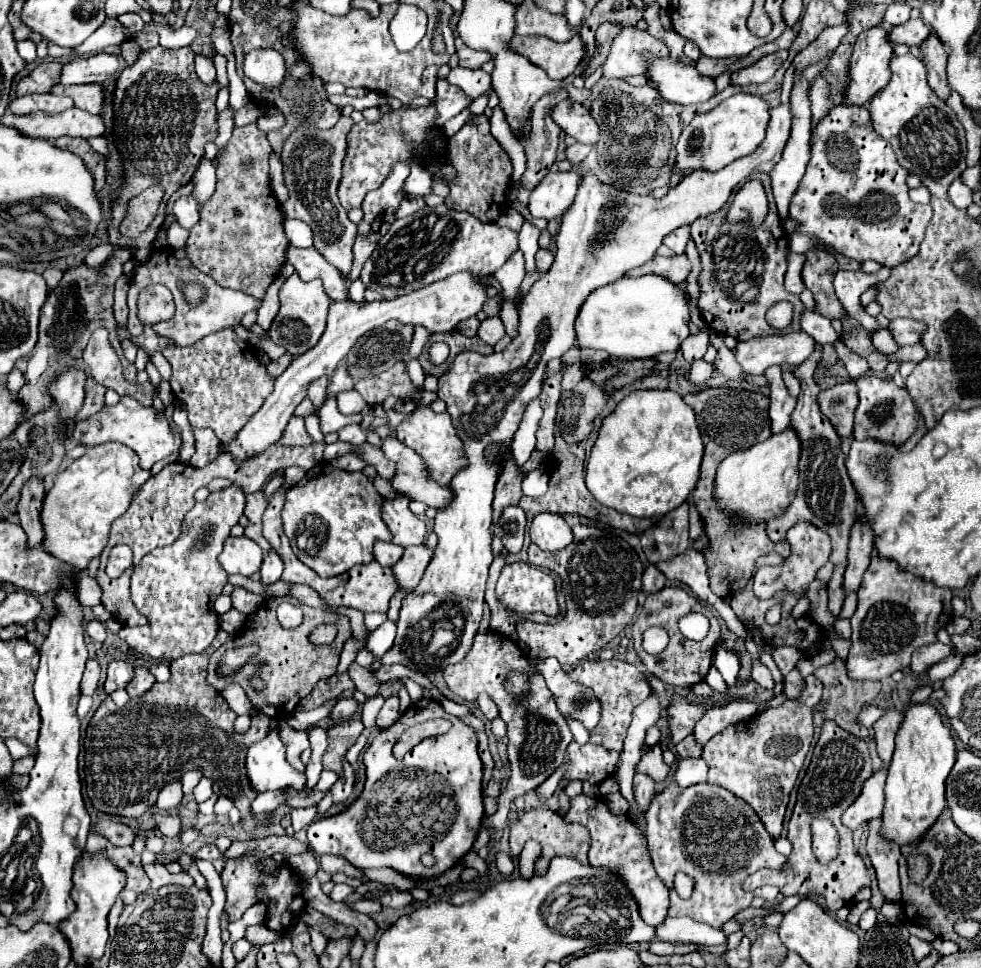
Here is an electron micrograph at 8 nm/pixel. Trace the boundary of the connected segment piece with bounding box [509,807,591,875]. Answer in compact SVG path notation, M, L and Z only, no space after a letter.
M539 807L539 809L533 809L533 811L525 813L521 819L511 823L509 829L511 829L511 855L515 859L519 859L521 849L529 839L535 839L541 845L541 855L535 861L535 871L533 871L535 875L545 875L547 869L549 869L549 861L557 855L567 855L567 857L573 857L581 863L587 863L587 851L589 851L589 845L591 845L589 831L583 825L563 823L563 817L559 813L547 809L547 807Z

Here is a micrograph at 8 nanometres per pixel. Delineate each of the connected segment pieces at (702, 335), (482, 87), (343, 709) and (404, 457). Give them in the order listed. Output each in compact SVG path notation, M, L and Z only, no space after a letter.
M701 327L695 335L691 333L691 335L681 343L683 357L685 357L685 361L689 361L689 363L701 359L701 357L707 353L707 347L709 347L709 329L707 329L707 327Z
M461 67L451 69L447 75L447 81L452 85L461 87L471 99L479 97L479 95L487 95L493 87L491 87L491 75L485 71L467 71Z
M341 699L341 701L333 707L333 711L331 711L331 719L333 719L333 721L349 719L351 715L355 715L357 707L359 707L359 703L357 703L355 699Z
M383 437L381 439L381 451L389 461L397 465L395 475L391 479L393 487L401 493L405 493L409 499L421 501L429 507L445 507L451 501L451 489L439 487L427 479L427 471L423 471L423 459L419 455L413 455L413 451L403 445L397 437Z

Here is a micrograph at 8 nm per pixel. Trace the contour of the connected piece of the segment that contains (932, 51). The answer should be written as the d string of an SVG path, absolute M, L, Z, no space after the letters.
M931 31L931 35L919 45L921 47L921 53L923 53L923 63L925 63L925 69L927 69L927 79L929 79L929 85L931 89L941 97L945 99L949 95L949 85L947 85L947 49L945 45L941 43L941 39Z

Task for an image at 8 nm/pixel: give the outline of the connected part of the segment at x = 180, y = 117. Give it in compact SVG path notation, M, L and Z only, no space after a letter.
M157 45L149 51L143 51L135 67L127 67L121 71L113 91L113 139L123 161L123 185L119 187L119 195L127 195L131 199L151 185L161 185L165 191L161 209L165 209L171 193L191 181L201 157L205 155L205 145L209 141L215 141L217 137L217 121L215 121L217 91L219 91L217 83L207 87L197 77L193 69L191 47L167 49Z

